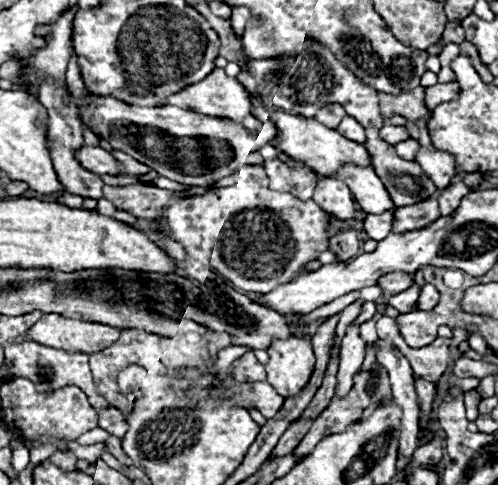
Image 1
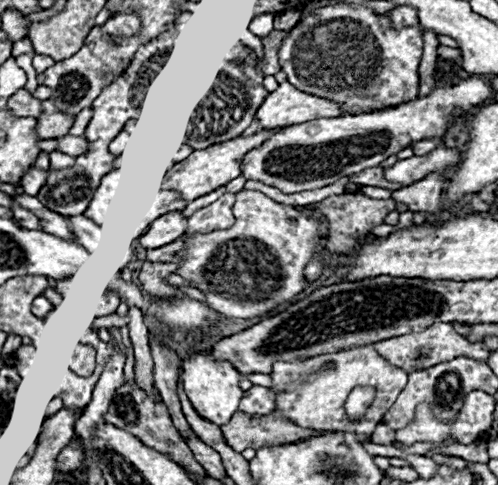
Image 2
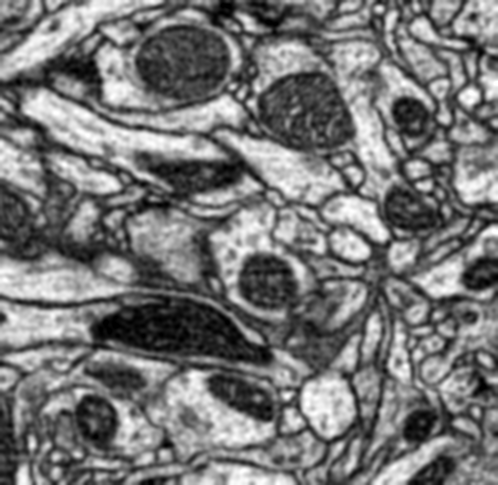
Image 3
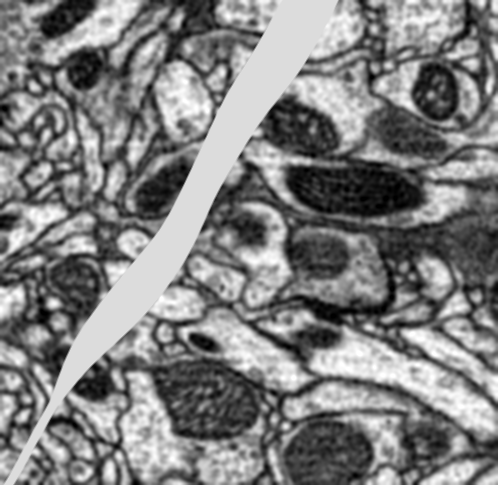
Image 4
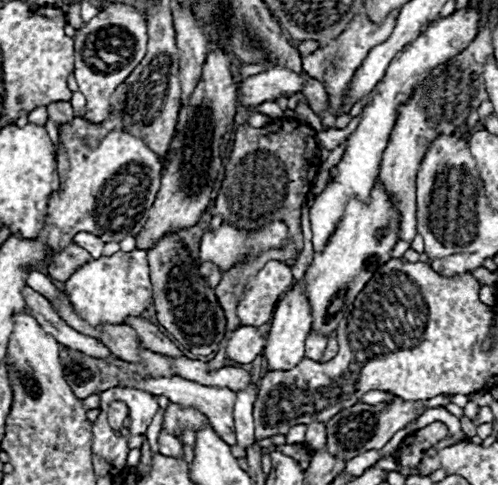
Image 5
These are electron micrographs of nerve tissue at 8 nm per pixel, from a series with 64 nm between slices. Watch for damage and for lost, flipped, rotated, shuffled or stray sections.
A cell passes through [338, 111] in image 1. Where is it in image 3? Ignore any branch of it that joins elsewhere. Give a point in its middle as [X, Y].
[339, 161]

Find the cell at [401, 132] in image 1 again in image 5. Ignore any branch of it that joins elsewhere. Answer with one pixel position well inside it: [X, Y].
[315, 435]

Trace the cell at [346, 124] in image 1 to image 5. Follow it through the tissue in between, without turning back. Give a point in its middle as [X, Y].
[316, 344]

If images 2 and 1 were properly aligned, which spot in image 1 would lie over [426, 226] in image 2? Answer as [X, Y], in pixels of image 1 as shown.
[71, 216]

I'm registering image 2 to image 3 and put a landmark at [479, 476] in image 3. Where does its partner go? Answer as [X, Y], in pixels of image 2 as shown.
[61, 460]

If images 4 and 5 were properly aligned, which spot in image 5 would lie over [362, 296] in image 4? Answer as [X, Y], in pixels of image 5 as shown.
[304, 149]

